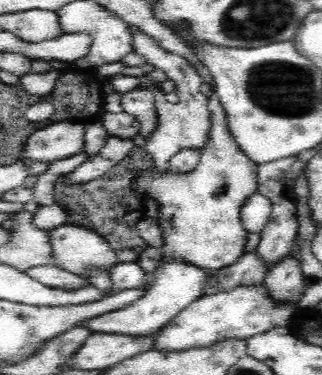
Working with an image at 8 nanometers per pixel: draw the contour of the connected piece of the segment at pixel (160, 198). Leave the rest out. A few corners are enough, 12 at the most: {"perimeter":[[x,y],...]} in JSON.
{"perimeter":[[216,92],[196,168],[136,169],[156,206],[159,266],[233,265],[258,165],[226,128]]}

